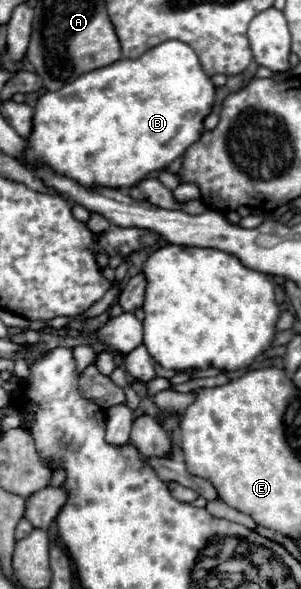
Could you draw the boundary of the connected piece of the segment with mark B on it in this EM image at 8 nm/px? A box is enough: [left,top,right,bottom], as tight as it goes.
[24,40,216,188]

